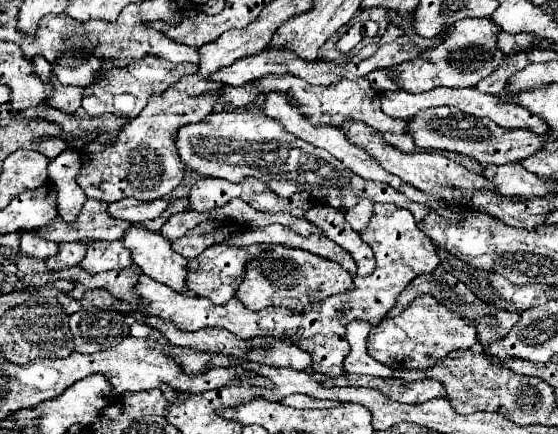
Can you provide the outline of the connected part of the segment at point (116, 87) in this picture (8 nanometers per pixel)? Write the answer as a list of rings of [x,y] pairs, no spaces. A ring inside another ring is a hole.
[[[145,55],[143,59],[137,59],[133,63],[129,63],[127,67],[115,67],[111,61],[105,61],[103,69],[95,73],[95,81],[91,85],[87,85],[83,89],[83,111],[91,113],[91,115],[103,115],[103,113],[113,113],[125,119],[133,119],[139,115],[139,111],[147,105],[149,97],[153,93],[161,95],[167,87],[171,87],[173,83],[179,81],[179,77],[195,73],[197,65],[193,63],[171,63],[159,57],[151,57]],[[123,97],[123,103],[117,103],[117,99]]]

